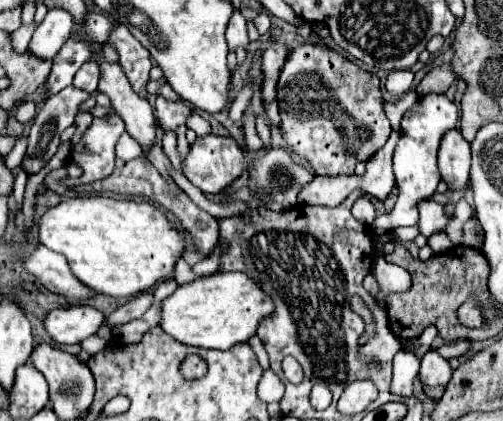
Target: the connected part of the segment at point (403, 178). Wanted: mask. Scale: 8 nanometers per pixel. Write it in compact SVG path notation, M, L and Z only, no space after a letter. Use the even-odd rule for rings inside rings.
M425 94L415 102L413 108L409 108L403 114L401 138L399 138L395 154L393 154L393 170L395 170L395 178L397 178L399 198L395 202L395 208L389 214L375 218L375 222L371 224L373 234L381 236L387 230L393 230L399 226L415 226L417 224L417 218L419 218L417 202L431 198L441 180L441 174L437 168L439 140L447 130L457 126L457 118L459 118L459 110L445 94Z

